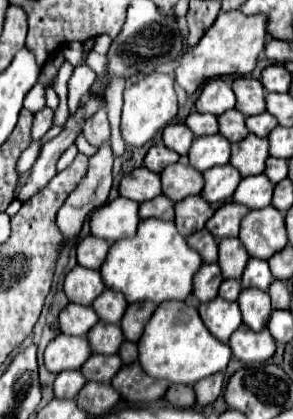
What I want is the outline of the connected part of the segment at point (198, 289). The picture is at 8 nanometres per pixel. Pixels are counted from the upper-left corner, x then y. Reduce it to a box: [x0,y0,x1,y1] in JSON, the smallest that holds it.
[193,263,223,303]

